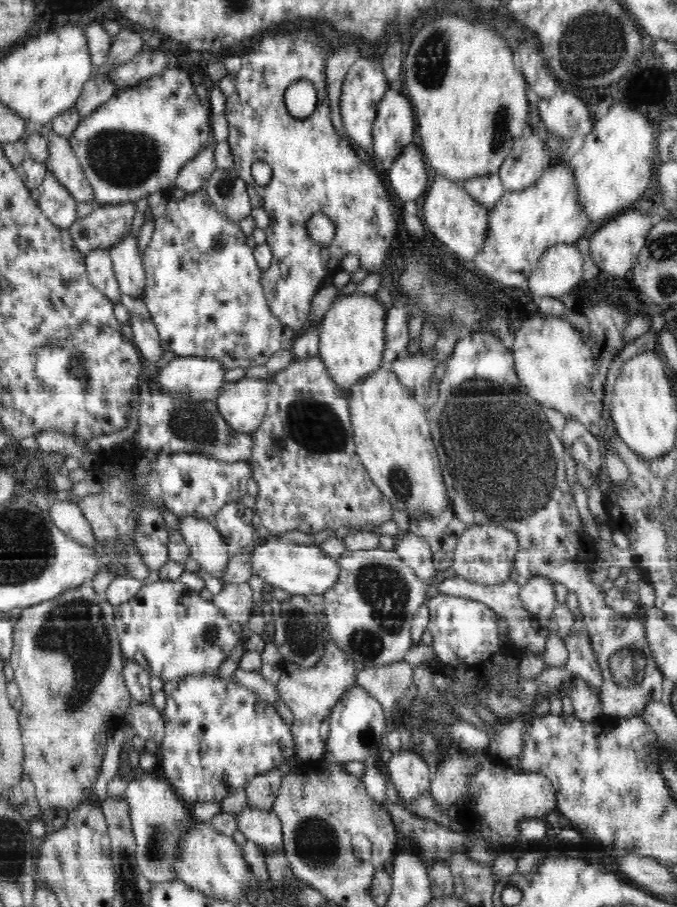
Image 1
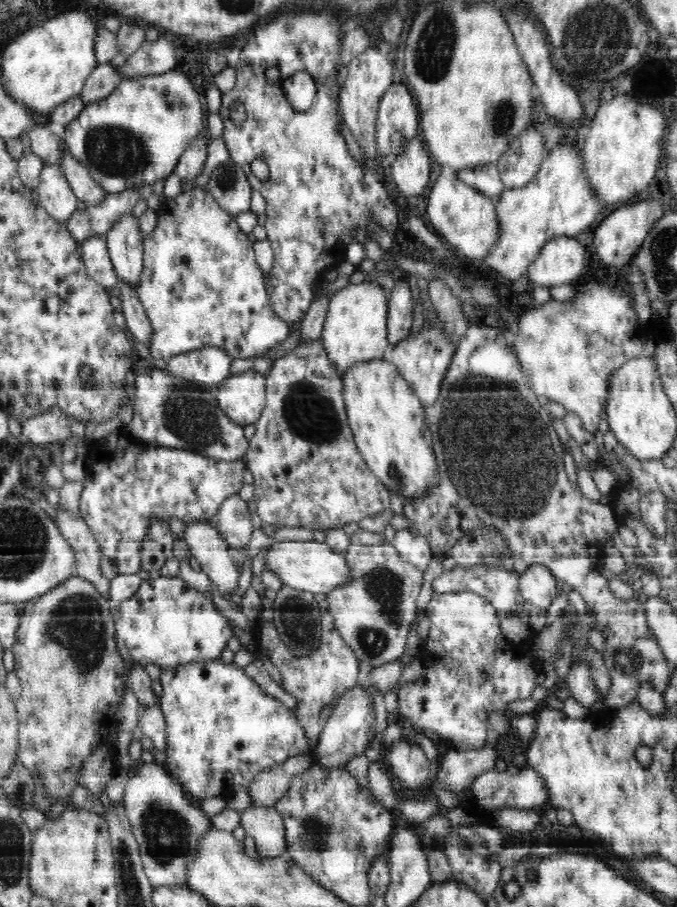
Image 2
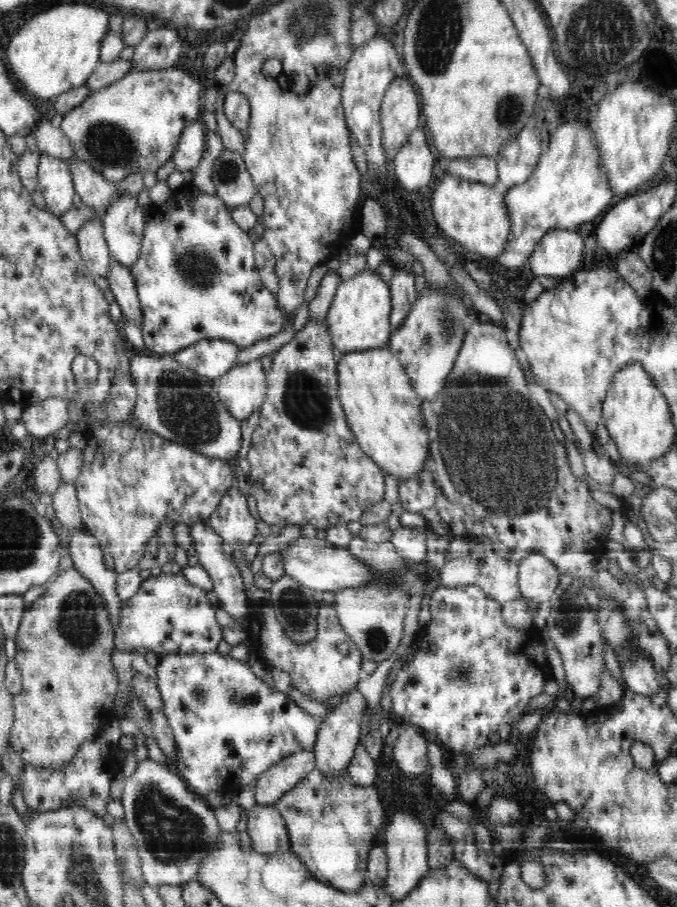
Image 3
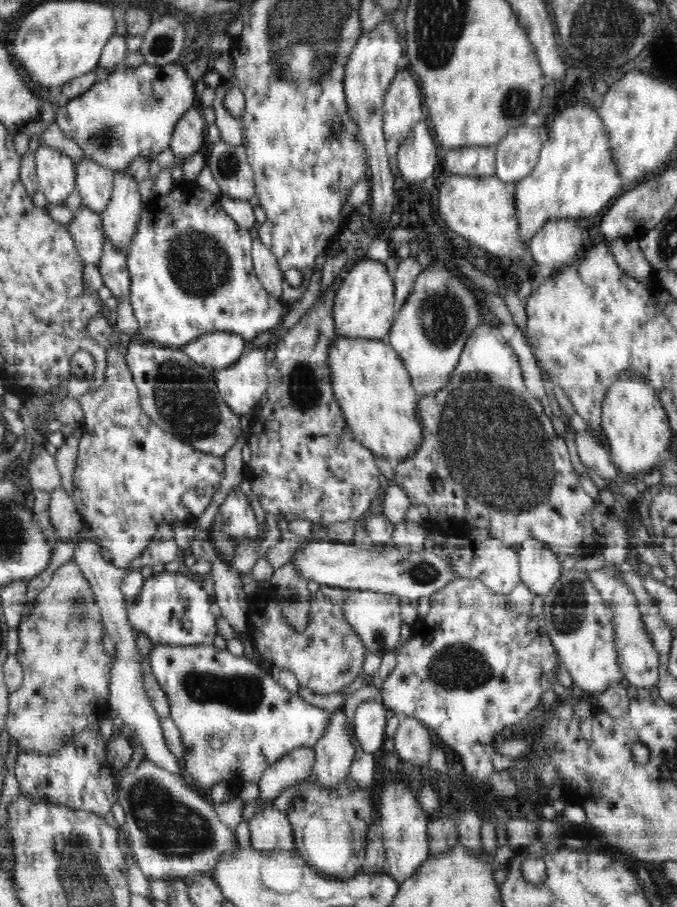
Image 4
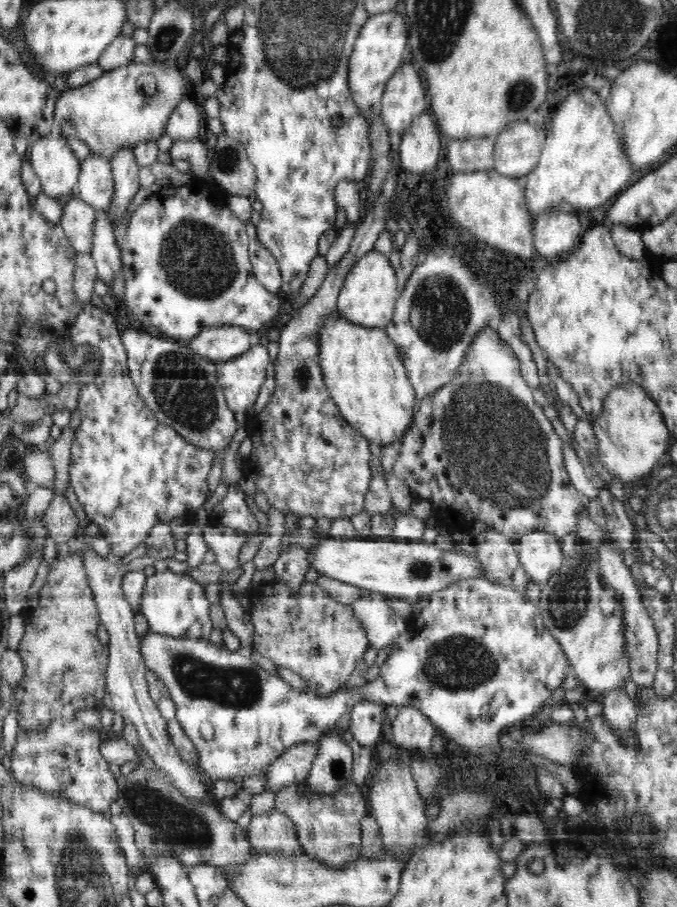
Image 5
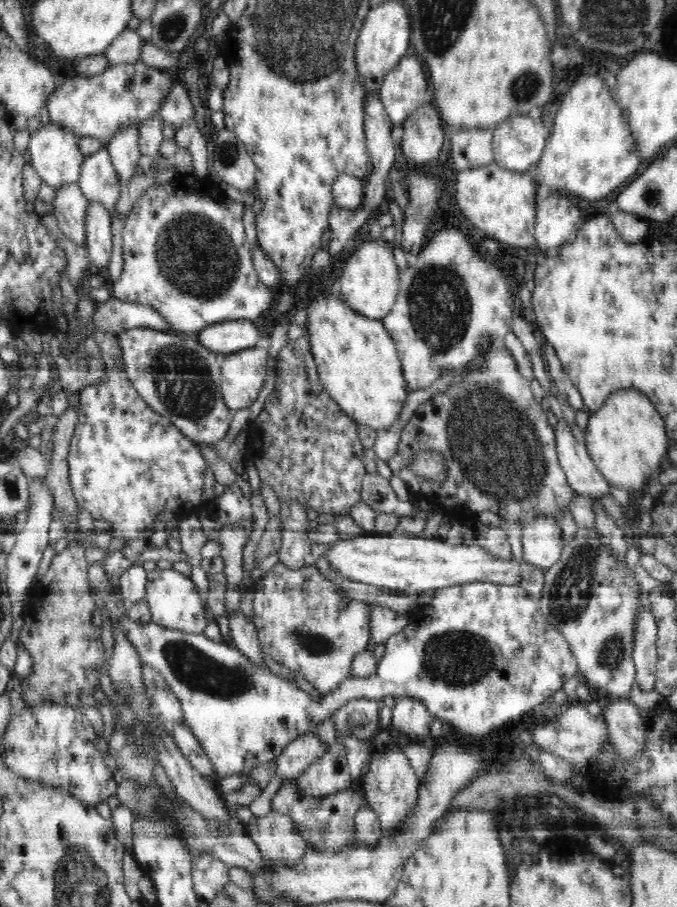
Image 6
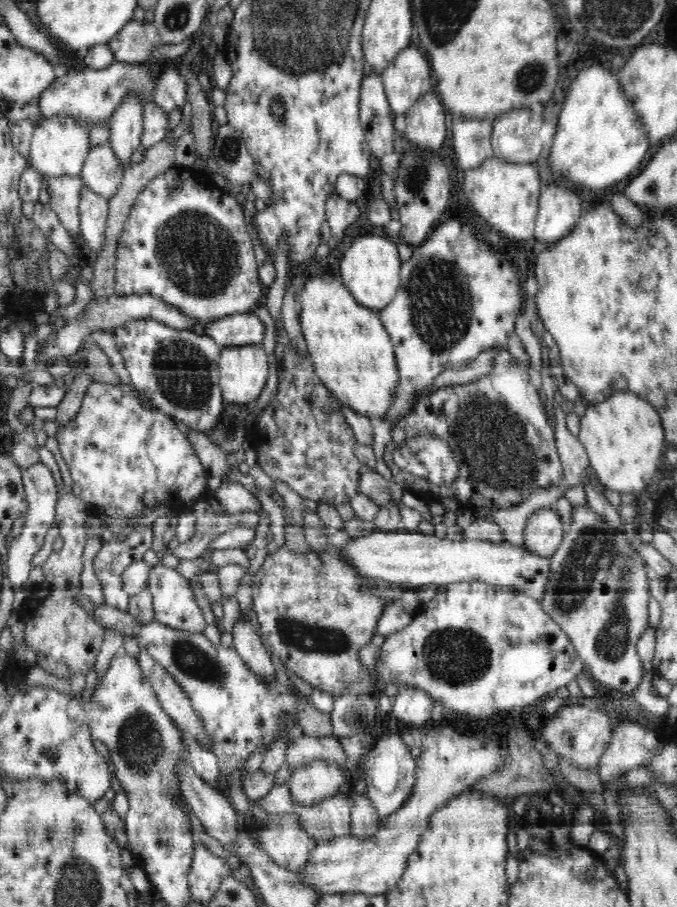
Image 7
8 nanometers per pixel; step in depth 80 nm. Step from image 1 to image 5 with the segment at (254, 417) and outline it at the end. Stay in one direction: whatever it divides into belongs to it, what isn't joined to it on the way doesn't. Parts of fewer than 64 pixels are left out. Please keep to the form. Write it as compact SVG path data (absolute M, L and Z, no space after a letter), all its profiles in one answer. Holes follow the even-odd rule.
M255 339L250 350L240 356L217 363L218 380L228 408L241 415L254 406L258 392L266 381L267 346Z

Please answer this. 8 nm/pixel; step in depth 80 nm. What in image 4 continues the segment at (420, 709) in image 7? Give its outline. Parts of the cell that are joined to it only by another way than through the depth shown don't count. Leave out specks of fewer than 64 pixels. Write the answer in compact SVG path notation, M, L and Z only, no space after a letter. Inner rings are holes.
M403 715L400 716L400 722L396 733L393 735L393 740L395 742L394 752L403 761L421 768L424 764L428 764L430 751L436 738L429 727L418 718Z

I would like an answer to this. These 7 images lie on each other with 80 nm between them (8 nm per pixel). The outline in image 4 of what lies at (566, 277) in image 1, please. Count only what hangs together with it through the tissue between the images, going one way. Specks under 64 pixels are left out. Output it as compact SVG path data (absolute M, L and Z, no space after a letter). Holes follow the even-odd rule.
M547 220L529 240L532 264L549 266L553 271L560 271L573 263L583 244L584 236L576 221Z

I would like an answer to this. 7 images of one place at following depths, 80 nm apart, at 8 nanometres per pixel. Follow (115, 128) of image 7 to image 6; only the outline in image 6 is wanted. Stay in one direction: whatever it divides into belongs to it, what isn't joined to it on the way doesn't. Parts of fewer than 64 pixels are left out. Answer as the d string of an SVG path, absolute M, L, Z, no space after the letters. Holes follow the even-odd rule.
M136 125L122 127L107 144L108 152L120 184L123 185L136 172L140 147L138 146L139 130Z

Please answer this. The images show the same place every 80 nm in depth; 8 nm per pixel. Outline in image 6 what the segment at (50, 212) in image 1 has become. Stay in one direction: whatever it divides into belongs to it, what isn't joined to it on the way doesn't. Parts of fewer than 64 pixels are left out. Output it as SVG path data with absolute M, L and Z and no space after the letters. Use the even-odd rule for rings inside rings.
M56 123L45 124L39 128L29 140L28 154L30 154L30 164L38 171L42 180L53 186L54 190L65 184L79 182L79 174L85 156L82 155L78 147L78 134L64 128Z

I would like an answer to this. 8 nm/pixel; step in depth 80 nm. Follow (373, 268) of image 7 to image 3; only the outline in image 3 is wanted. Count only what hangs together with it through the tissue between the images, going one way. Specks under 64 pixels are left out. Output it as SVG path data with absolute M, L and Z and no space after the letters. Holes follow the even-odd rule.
M365 268L352 278L343 280L336 290L325 318L330 329L330 339L334 343L334 351L343 355L350 351L388 347L393 333L390 310L392 310L390 285L378 275L378 272Z

